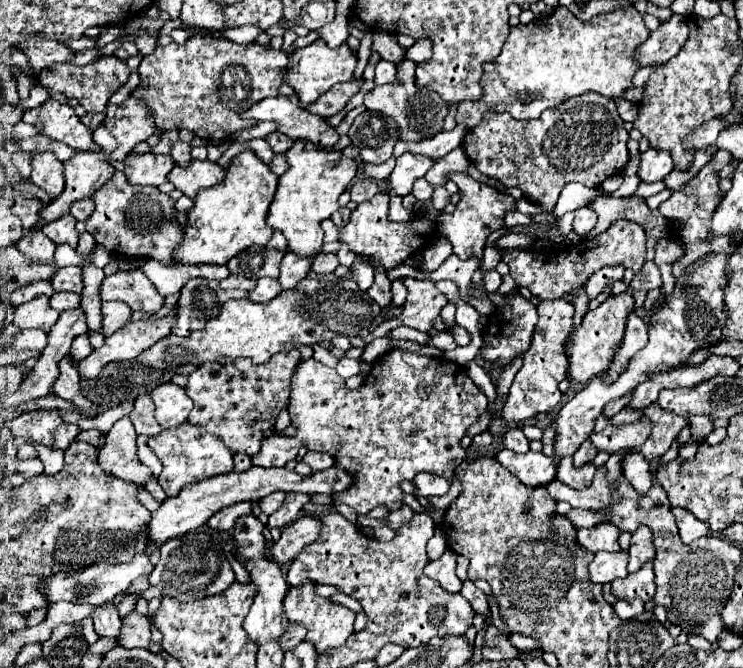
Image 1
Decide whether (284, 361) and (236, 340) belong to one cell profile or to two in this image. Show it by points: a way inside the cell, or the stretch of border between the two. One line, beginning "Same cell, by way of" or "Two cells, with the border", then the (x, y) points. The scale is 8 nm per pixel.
Two cells, with the border (218, 361), (226, 359), (233, 361), (238, 357), (247, 357), (252, 359), (254, 363), (264, 364), (276, 353), (290, 352), (293, 348), (298, 348)

